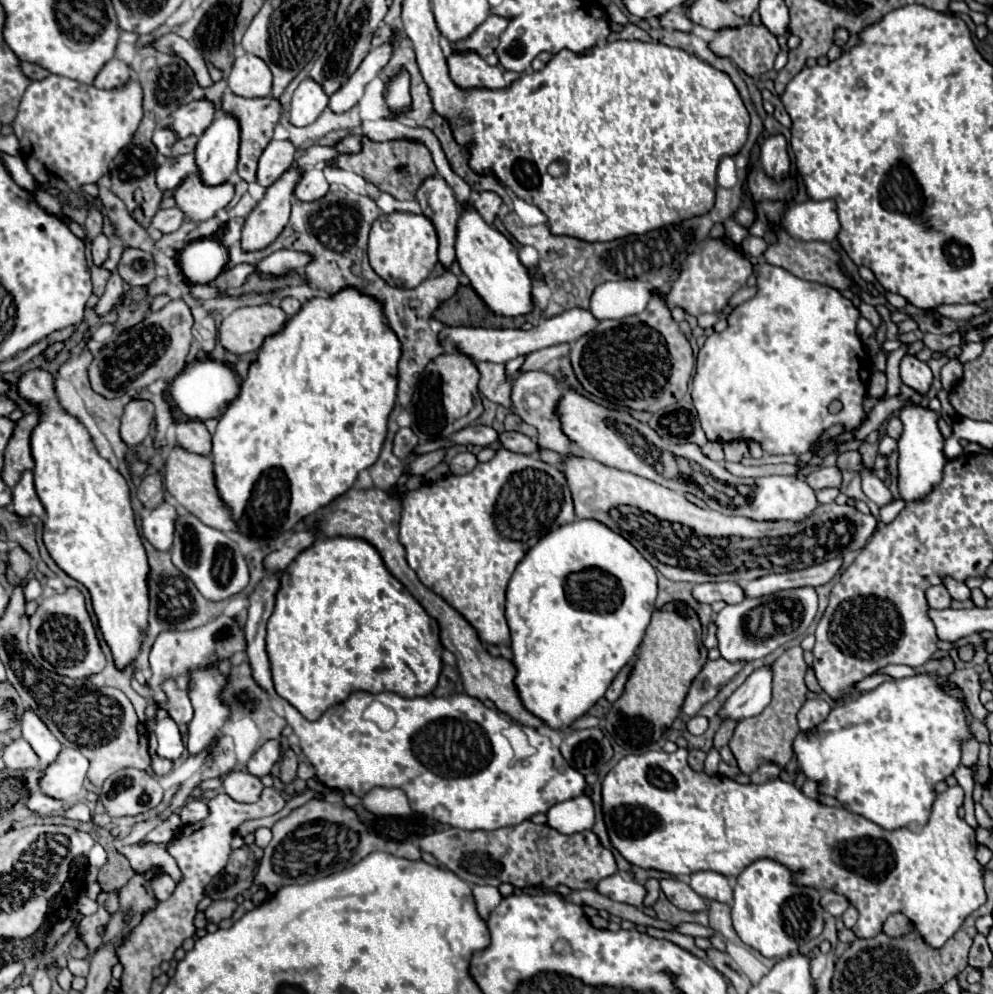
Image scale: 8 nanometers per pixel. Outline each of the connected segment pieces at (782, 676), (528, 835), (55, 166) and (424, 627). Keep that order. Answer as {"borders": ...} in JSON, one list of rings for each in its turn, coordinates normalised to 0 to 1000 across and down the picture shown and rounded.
{"borders":[[[[800,650],[792,654],[785,662],[781,662],[775,670],[777,674],[777,706],[759,722],[745,724],[735,742],[735,755],[743,765],[743,771],[749,779],[757,779],[765,769],[779,767],[783,771],[792,771],[798,765],[798,744],[806,736],[802,726],[802,716],[812,704],[814,692],[810,686],[812,666],[808,660],[808,652]]],[[[534,825],[495,837],[469,837],[451,833],[427,841],[423,845],[423,853],[427,857],[433,857],[445,871],[473,889],[504,891],[512,887],[520,893],[534,893],[542,889],[560,893],[566,889],[574,895],[590,895],[600,893],[606,883],[616,881],[622,875],[618,859],[604,849],[602,841],[596,835],[570,841],[554,833],[552,829],[544,831]]],[[[50,74],[44,80],[30,82],[14,119],[14,135],[20,141],[20,155],[28,173],[38,185],[58,189],[68,195],[75,207],[85,207],[77,195],[81,185],[97,185],[115,157],[131,145],[143,121],[143,89],[131,78],[125,87],[99,91],[66,76]]],[[[348,539],[316,543],[316,547],[308,553],[304,553],[296,561],[296,565],[282,577],[282,592],[278,596],[278,610],[276,610],[276,616],[270,624],[270,634],[268,634],[268,656],[272,660],[272,668],[274,668],[274,682],[276,682],[278,696],[286,704],[290,704],[310,724],[320,724],[324,716],[328,716],[332,710],[348,704],[348,700],[352,700],[359,694],[379,696],[379,698],[381,696],[401,696],[401,700],[409,700],[409,702],[431,700],[439,692],[441,680],[445,674],[445,662],[443,662],[445,650],[443,650],[439,626],[417,604],[417,600],[391,575],[381,553],[375,547],[371,547],[365,541],[348,541]]]]}

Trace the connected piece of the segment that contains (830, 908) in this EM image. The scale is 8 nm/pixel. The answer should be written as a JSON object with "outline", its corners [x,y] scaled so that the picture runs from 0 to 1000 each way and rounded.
{"outline":[[[832,895],[832,897],[828,897],[828,913],[832,913],[834,920],[844,924],[854,913],[854,905],[838,895]]]}

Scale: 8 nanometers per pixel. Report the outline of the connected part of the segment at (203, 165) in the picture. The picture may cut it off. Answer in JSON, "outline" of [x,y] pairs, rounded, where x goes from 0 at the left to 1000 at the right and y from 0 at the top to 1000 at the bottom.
{"outline":[[[220,113],[216,123],[201,137],[201,143],[195,153],[203,185],[220,187],[232,179],[240,165],[240,147],[240,121],[228,113]]]}

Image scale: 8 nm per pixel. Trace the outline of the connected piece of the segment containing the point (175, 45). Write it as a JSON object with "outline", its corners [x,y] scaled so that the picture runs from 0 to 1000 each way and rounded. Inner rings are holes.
{"outline":[[[167,34],[167,36],[163,36],[161,40],[157,40],[155,46],[157,46],[157,50],[161,50],[161,52],[175,54],[175,56],[187,60],[189,66],[191,66],[191,68],[195,70],[195,74],[197,74],[199,87],[209,89],[209,87],[216,85],[213,78],[211,78],[209,66],[207,66],[207,62],[205,62],[205,56],[203,56],[189,40],[181,38],[179,34]]]}

